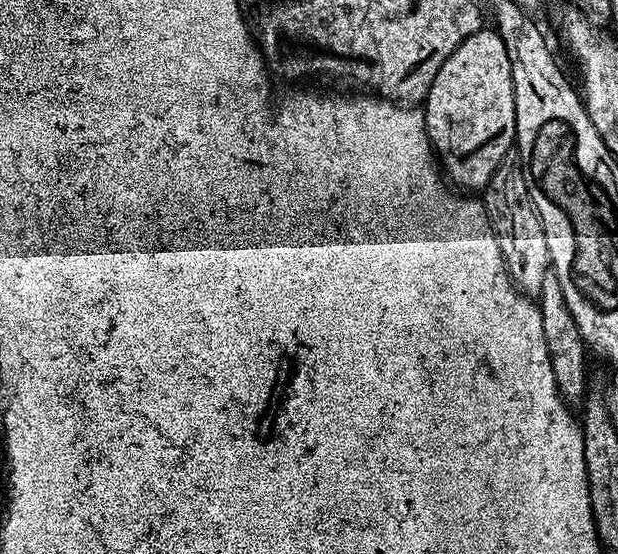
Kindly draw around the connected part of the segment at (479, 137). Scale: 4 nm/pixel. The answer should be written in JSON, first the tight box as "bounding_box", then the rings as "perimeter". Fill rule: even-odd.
{"bounding_box":[422,27,515,190],"perimeter":[[[483,27],[478,29],[468,39],[462,41],[460,47],[444,61],[444,66],[440,67],[440,71],[437,72],[436,77],[430,84],[429,91],[426,93],[426,100],[422,105],[422,110],[425,115],[426,134],[429,135],[431,148],[436,152],[437,158],[439,155],[441,159],[439,159],[439,162],[445,176],[455,186],[460,185],[468,189],[483,190],[487,183],[490,182],[492,175],[502,164],[504,158],[509,154],[507,153],[508,149],[510,148],[511,150],[515,144],[515,95],[512,91],[511,64],[508,60],[508,53],[504,48],[504,42],[495,28]]]}

